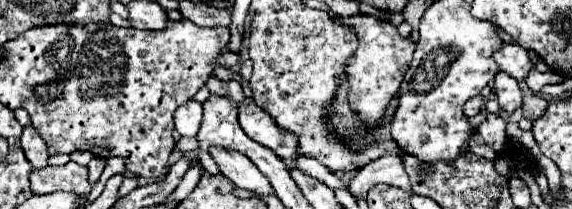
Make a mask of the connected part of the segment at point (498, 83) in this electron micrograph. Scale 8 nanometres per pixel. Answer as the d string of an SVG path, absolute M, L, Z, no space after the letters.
M505 72L497 74L497 78L495 78L495 92L497 92L497 100L499 100L501 108L507 114L511 114L515 108L521 106L523 94L521 94L519 82L509 78L509 74L505 74Z

